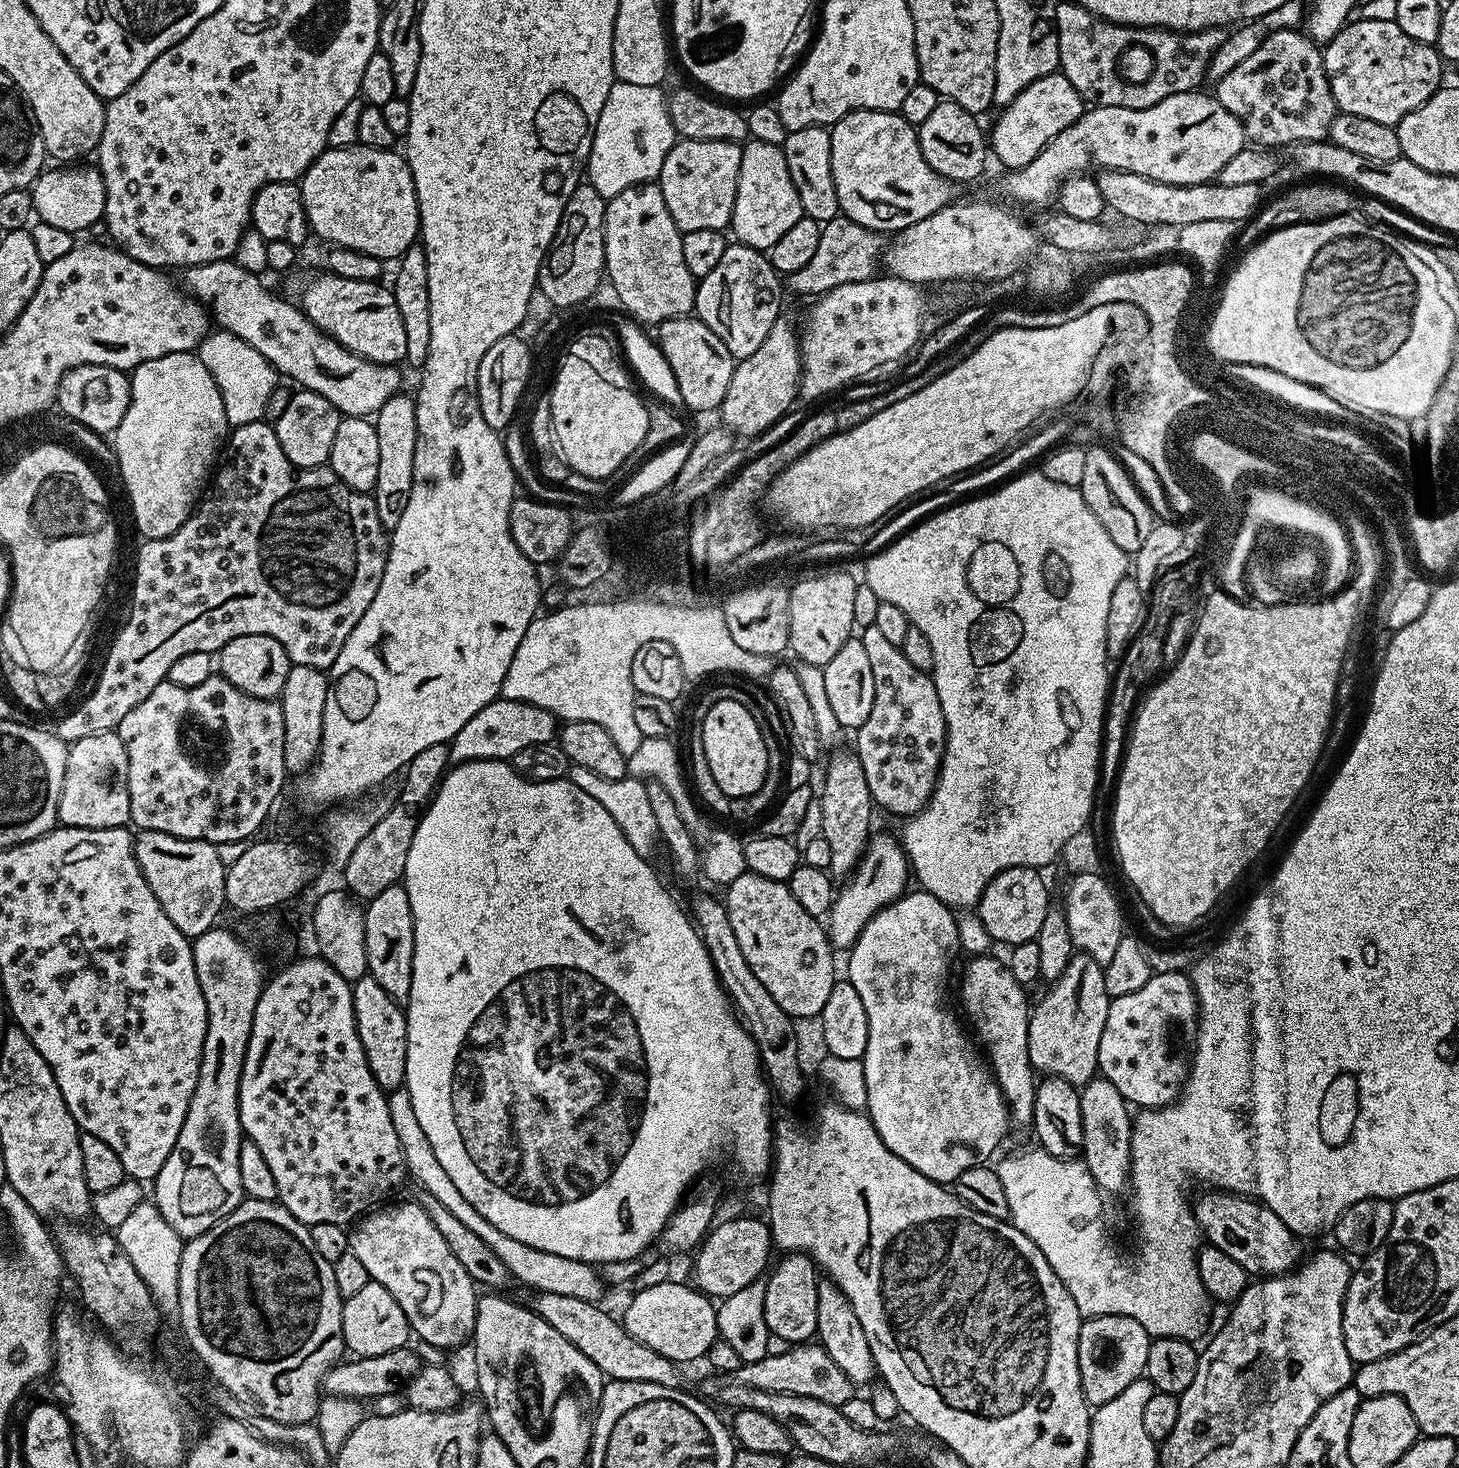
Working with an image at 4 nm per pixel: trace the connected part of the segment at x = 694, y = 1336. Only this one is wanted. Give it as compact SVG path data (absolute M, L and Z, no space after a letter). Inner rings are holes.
M668 1280L636 1292L622 1315L622 1323L638 1342L650 1346L650 1350L658 1350L662 1358L670 1358L684 1366L687 1360L703 1361L718 1338L717 1305L695 1287L676 1283Z

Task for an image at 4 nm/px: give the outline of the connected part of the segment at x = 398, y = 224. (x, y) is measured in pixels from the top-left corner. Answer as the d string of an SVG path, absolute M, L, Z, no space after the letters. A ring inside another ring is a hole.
M359 142L353 144L351 148L325 148L320 153L319 158L306 169L304 175L298 181L311 235L313 237L317 236L320 240L325 240L325 245L358 250L362 254L376 256L382 262L389 262L388 260L392 259L392 261L395 261L404 255L407 248L413 247L417 243L420 235L420 207L418 206L416 187L414 186L414 178L412 177L410 166L408 165L407 159L401 153L399 156L398 153L399 151L396 150L387 152L386 150L378 150L377 148L368 148Z

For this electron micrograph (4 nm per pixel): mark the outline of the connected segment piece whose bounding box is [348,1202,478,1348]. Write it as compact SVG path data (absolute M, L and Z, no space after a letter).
M419 1202L391 1204L359 1217L348 1237L348 1247L354 1258L359 1258L362 1266L366 1266L369 1281L386 1286L386 1290L394 1294L394 1302L402 1306L402 1314L406 1314L408 1327L415 1335L417 1332L426 1343L436 1348L456 1348L476 1329L477 1285L470 1274L462 1270L462 1262L454 1258L450 1246L446 1246L446 1238L438 1234L438 1226L434 1226L430 1214L426 1214Z

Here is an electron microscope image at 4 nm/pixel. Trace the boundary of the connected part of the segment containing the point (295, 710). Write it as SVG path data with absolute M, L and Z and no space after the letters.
M293 664L286 674L286 686L278 697L284 723L285 773L303 774L315 765L322 746L322 714L326 710L329 679L327 671L301 664Z

